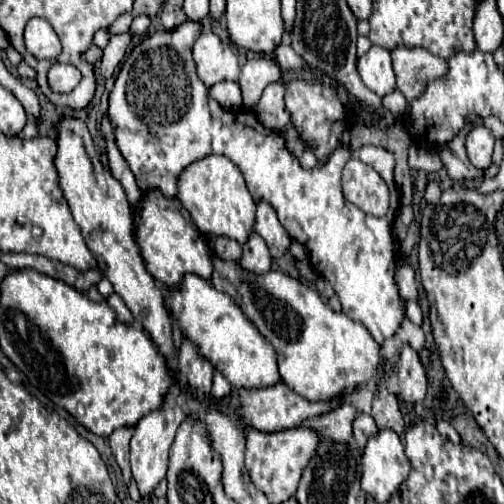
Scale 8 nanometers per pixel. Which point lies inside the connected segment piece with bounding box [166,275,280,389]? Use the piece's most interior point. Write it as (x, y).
(222, 333)

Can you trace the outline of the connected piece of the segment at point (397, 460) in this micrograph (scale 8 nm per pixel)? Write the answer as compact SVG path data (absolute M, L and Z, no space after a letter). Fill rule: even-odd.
M382 429L368 439L362 453L362 489L378 503L390 495L408 477L410 465L404 455L404 445L392 429Z

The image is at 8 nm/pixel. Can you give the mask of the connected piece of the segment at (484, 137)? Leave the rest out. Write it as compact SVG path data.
M474 127L466 139L468 159L478 169L488 169L492 165L492 151L494 151L494 135L486 127Z

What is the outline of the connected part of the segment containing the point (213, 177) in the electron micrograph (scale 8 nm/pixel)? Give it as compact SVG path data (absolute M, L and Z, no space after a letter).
M208 155L188 165L178 179L178 199L202 235L224 235L244 245L254 231L256 203L246 189L240 169L224 155Z

